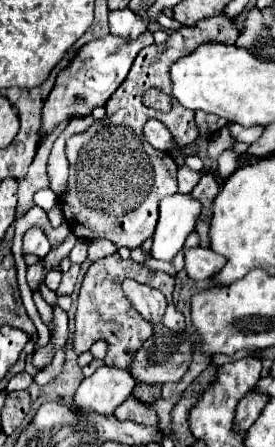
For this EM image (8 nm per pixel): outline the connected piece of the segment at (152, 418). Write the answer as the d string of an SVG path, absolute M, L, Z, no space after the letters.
M130 396L130 400L124 400L114 410L114 416L118 420L132 420L132 422L144 424L144 426L158 426L158 414L148 404L142 404L134 396Z

